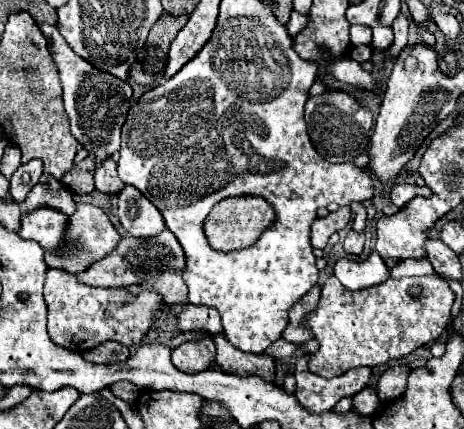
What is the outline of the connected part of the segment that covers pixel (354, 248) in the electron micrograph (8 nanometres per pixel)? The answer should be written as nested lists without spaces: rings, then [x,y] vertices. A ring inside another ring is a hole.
[[[348,230],[346,240],[344,240],[344,250],[348,254],[360,254],[364,248],[364,234],[356,232],[356,230]]]

